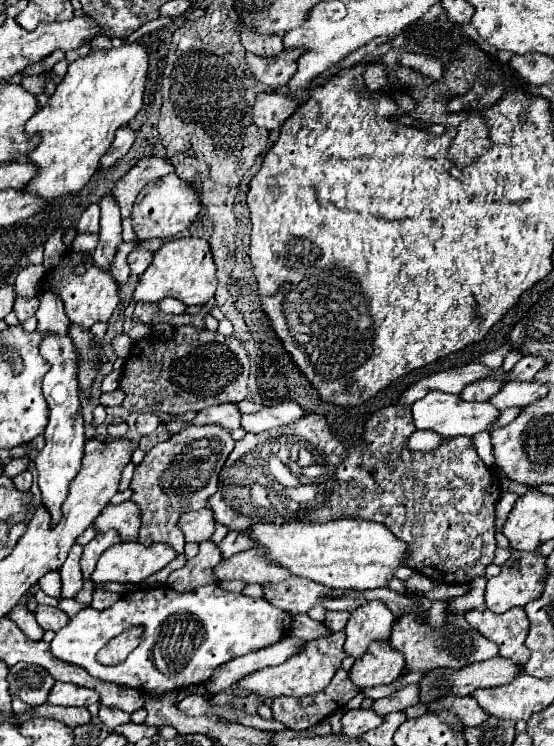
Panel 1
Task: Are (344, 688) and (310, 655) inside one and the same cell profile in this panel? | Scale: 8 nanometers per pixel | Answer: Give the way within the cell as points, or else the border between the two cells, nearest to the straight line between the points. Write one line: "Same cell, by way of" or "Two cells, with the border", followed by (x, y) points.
Two cells, with the border (274, 699), (283, 696), (305, 697), (320, 694), (320, 691), (324, 691), (330, 684), (334, 673), (341, 669)

